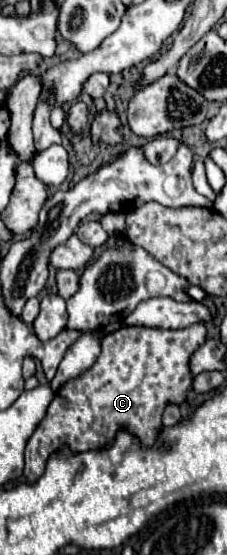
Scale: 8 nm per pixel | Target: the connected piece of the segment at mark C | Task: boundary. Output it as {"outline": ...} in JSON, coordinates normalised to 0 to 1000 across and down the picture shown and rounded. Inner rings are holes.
{"outline":[[[846,584],[793,595],[537,587],[520,598],[467,602],[449,609],[449,638],[414,659],[300,685],[238,710],[194,757],[132,786],[115,800],[115,865],[150,872],[203,843],[203,829],[273,811],[273,804],[300,804],[326,818],[458,811],[511,793],[529,775],[573,778],[634,804],[678,804],[722,735],[740,728],[784,728],[784,721],[819,721],[828,695],[846,695],[828,649],[899,613],[899,584]]]}

